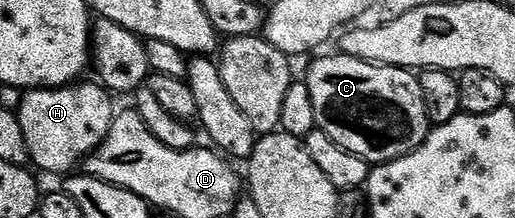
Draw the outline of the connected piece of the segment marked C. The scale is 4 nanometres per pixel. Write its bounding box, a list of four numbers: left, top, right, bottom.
[307,51,431,167]

